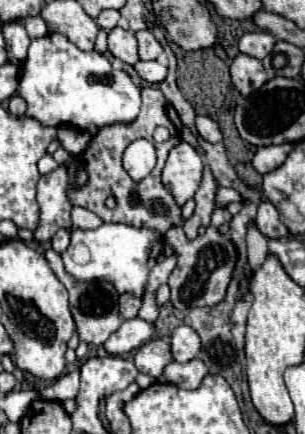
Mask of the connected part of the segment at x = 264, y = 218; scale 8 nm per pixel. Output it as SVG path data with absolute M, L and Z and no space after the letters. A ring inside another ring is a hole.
M264 201L258 207L258 215L256 215L256 227L260 229L260 233L268 239L280 239L288 235L288 229L280 223L278 219L278 211L270 201Z

